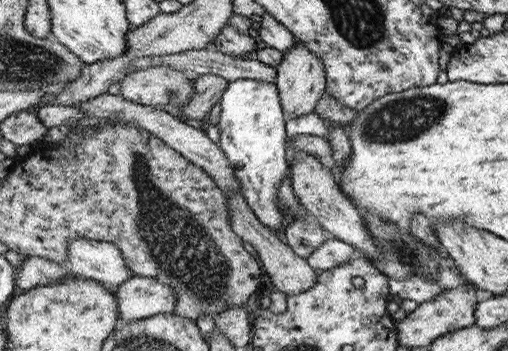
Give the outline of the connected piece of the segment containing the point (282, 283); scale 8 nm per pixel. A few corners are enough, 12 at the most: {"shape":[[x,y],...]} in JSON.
{"shape":[[242,194],[227,196],[232,229],[262,258],[274,288],[310,290],[318,272],[265,227]]}

